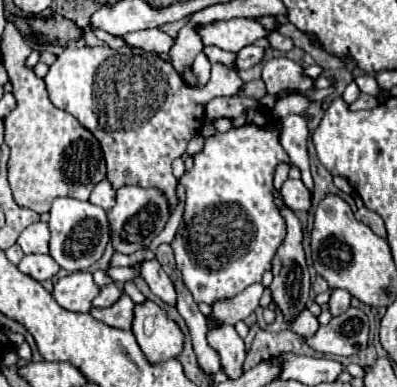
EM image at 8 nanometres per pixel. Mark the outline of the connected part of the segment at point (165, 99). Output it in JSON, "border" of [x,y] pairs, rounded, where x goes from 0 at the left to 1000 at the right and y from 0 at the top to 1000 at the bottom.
{"border":[[[179,111],[139,152],[113,194],[118,240],[128,266],[169,292],[179,292],[214,333],[224,333],[254,370],[270,416],[270,463],[285,488],[310,478],[401,483],[421,509],[431,540],[441,535],[441,483],[446,463],[436,452],[431,421],[471,390],[471,370],[511,328],[516,266],[552,245],[592,245],[592,230],[552,230],[552,163],[531,178],[531,204],[511,230],[481,225],[446,194],[431,163],[401,152],[390,137],[370,137],[345,121],[224,121],[214,111]]]}

